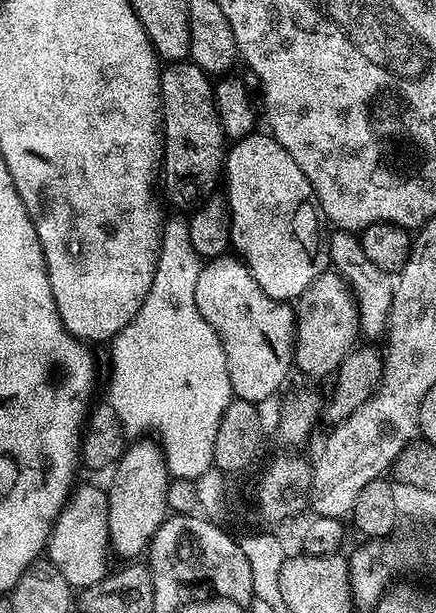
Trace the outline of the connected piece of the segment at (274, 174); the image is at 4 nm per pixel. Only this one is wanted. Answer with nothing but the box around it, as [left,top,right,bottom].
[225,132,331,302]

